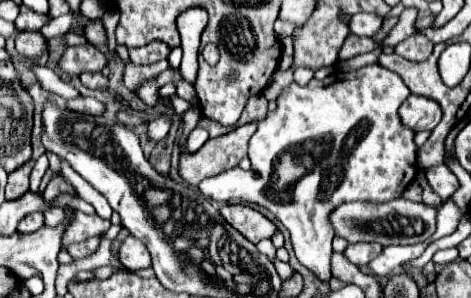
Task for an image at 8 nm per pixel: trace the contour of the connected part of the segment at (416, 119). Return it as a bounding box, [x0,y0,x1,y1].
[399,94,441,130]

